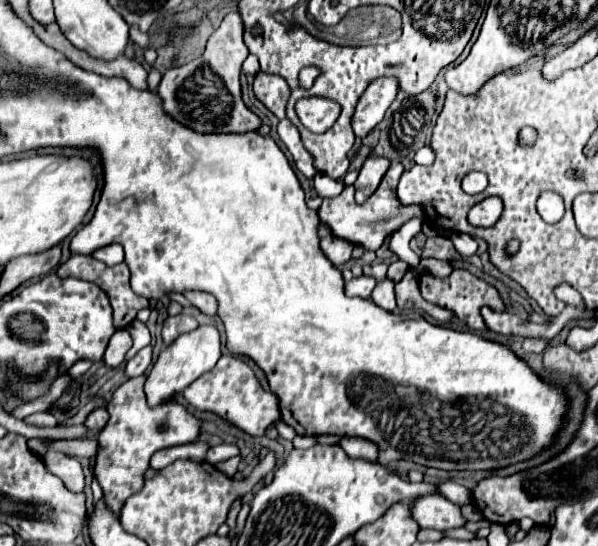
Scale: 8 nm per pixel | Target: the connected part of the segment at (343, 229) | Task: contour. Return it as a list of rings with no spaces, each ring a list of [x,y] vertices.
[[[389,166],[379,190],[375,190],[373,196],[369,196],[363,204],[357,204],[355,198],[353,198],[353,186],[345,188],[339,196],[335,198],[323,198],[323,204],[321,208],[317,210],[319,218],[323,224],[327,224],[331,228],[331,232],[337,236],[337,238],[343,238],[343,240],[349,240],[353,244],[361,244],[365,246],[365,250],[371,250],[375,252],[383,242],[385,238],[397,230],[403,222],[407,222],[409,218],[413,216],[421,216],[423,218],[423,210],[421,206],[401,206],[401,202],[397,198],[396,188],[399,178],[401,178],[401,172],[403,172],[403,166]]]

